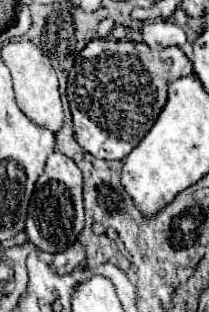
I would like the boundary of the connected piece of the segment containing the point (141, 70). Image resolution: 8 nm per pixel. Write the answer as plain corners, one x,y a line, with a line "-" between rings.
92,39
68,73
74,139
96,159
124,159
158,119
166,103
168,83
190,73
192,63
178,47
150,49
146,43

